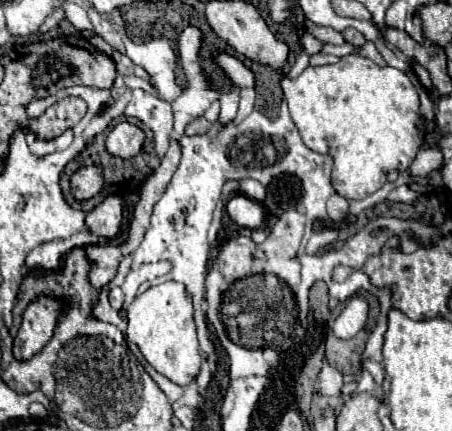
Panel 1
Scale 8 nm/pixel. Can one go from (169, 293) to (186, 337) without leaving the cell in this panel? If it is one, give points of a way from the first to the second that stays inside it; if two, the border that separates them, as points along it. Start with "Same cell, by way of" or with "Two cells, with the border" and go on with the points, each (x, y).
Same cell, by way of (161, 305)

